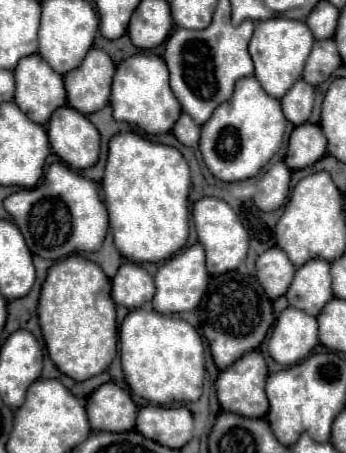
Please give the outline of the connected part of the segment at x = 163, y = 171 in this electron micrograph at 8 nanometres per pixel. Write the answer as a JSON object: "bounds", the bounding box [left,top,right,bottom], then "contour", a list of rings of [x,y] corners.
{"bounds":[102,131,190,261],"contour":[[[132,131],[116,133],[108,143],[102,189],[114,245],[128,261],[164,261],[186,245],[190,169],[178,149],[152,143]]]}

